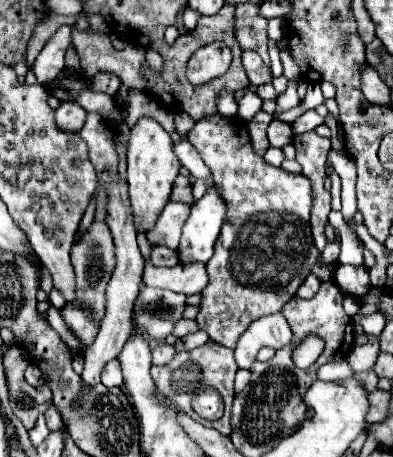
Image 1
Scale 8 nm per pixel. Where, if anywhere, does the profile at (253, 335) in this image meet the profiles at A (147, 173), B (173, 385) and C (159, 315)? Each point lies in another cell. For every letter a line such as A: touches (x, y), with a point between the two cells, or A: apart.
A: apart
B: touches (235, 359)
C: apart

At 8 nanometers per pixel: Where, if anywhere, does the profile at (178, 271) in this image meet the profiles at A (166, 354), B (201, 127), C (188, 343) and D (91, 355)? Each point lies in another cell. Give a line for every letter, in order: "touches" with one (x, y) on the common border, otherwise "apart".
A: apart
B: touches (207, 277)
C: apart
D: touches (142, 272)

